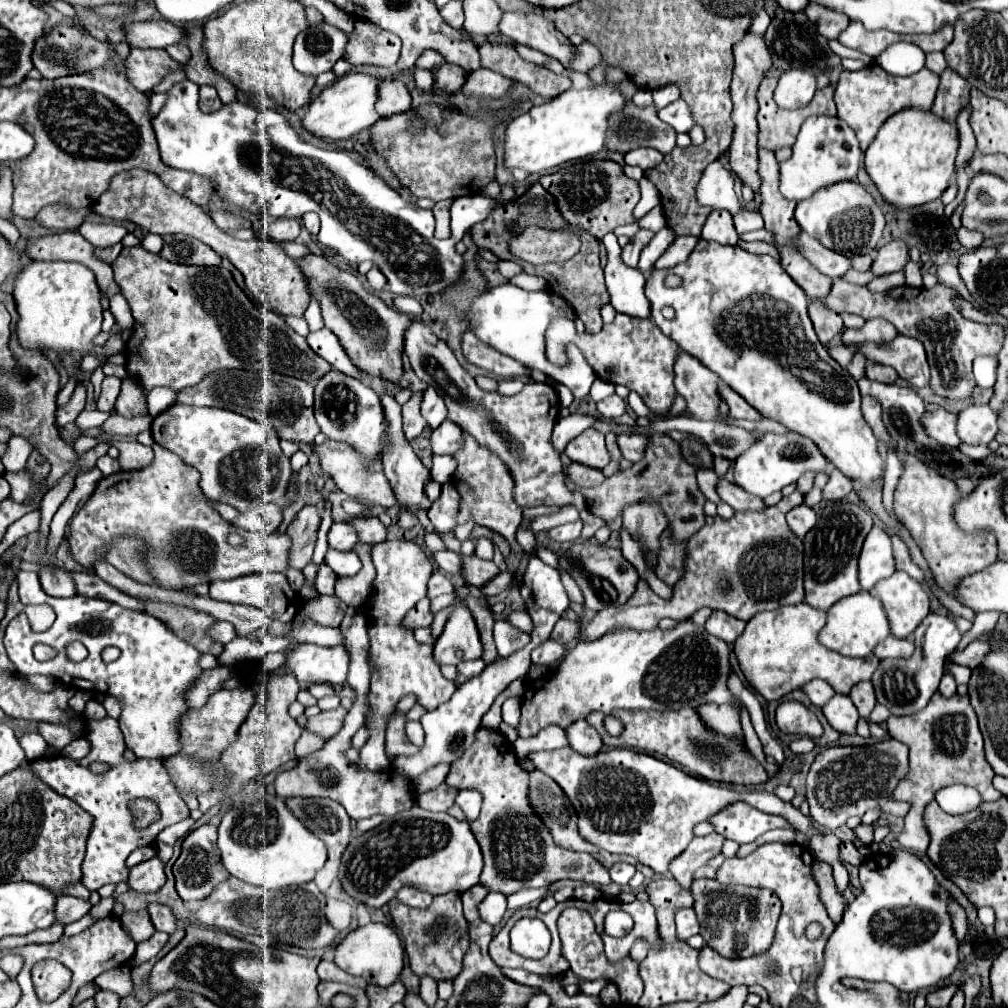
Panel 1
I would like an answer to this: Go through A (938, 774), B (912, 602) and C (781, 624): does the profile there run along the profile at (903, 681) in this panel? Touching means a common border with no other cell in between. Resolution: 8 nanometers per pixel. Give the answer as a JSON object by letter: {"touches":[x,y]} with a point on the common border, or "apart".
{"A":{"touches":[917,711]},"B":{"touches":[920,623]},"C":{"touches":[875,670]}}

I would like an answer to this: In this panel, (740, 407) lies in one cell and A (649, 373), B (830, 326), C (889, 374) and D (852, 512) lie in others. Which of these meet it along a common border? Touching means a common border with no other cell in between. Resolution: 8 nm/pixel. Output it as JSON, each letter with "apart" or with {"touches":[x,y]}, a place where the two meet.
{"A":"apart","B":"apart","C":"apart","D":"apart"}

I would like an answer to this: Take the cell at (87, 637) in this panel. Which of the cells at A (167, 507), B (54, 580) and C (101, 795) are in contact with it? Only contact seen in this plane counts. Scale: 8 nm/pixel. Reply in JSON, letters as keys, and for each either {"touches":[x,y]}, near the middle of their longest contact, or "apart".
{"A":"apart","B":{"touches":[51,595]},"C":{"touches":[122,733]}}

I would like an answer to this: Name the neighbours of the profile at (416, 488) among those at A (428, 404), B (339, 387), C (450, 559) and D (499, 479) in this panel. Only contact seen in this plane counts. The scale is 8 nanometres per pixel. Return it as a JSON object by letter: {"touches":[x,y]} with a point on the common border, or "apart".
{"A":"apart","B":{"touches":[385,422]},"C":"apart","D":"apart"}

